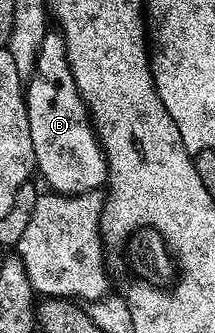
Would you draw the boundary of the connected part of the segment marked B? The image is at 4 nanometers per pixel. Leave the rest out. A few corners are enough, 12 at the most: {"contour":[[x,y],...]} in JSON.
{"contour":[[48,31],[24,85],[37,176],[58,194],[106,185],[106,156]]}

